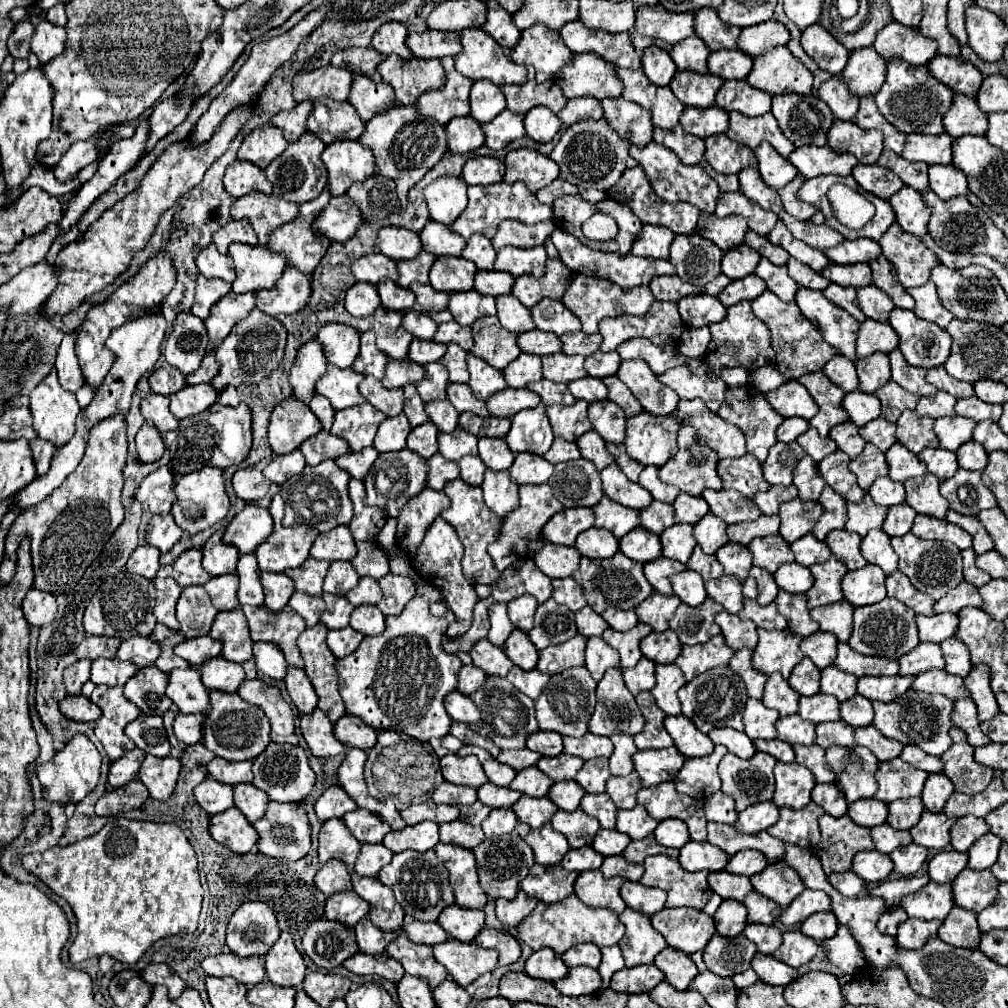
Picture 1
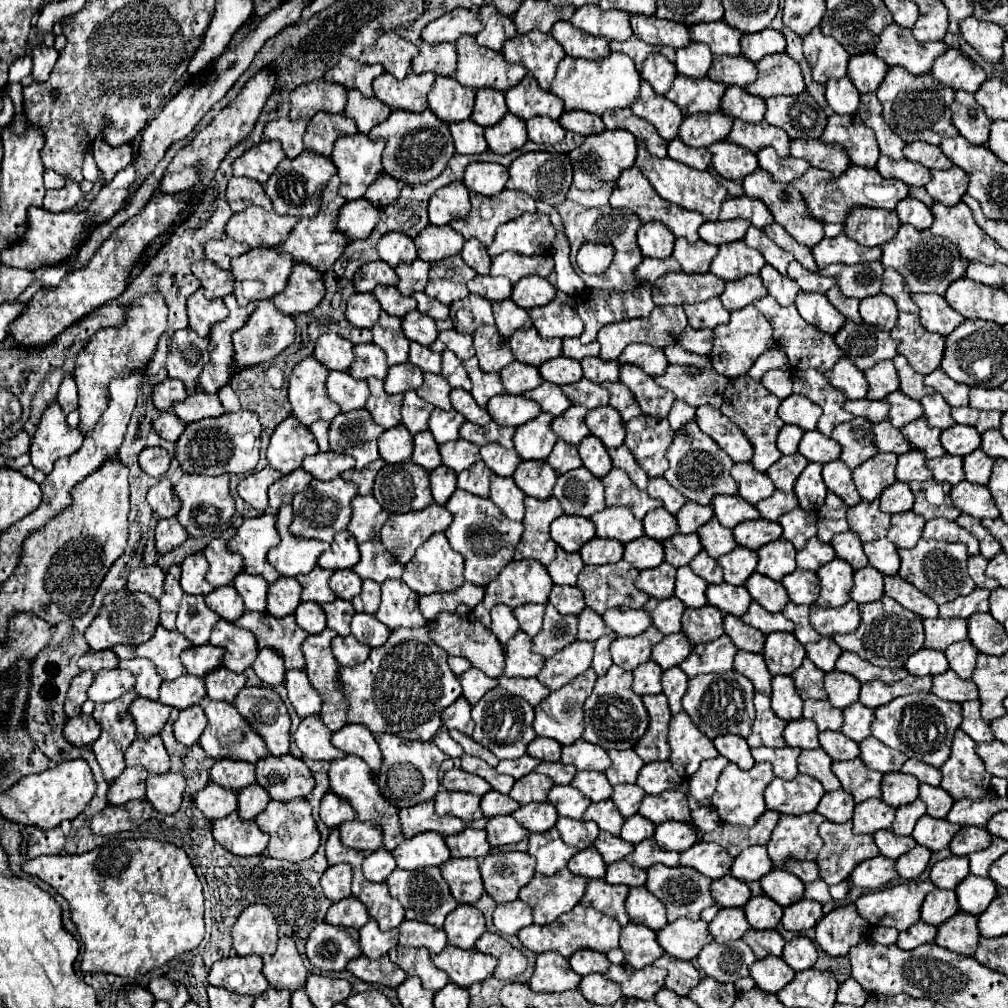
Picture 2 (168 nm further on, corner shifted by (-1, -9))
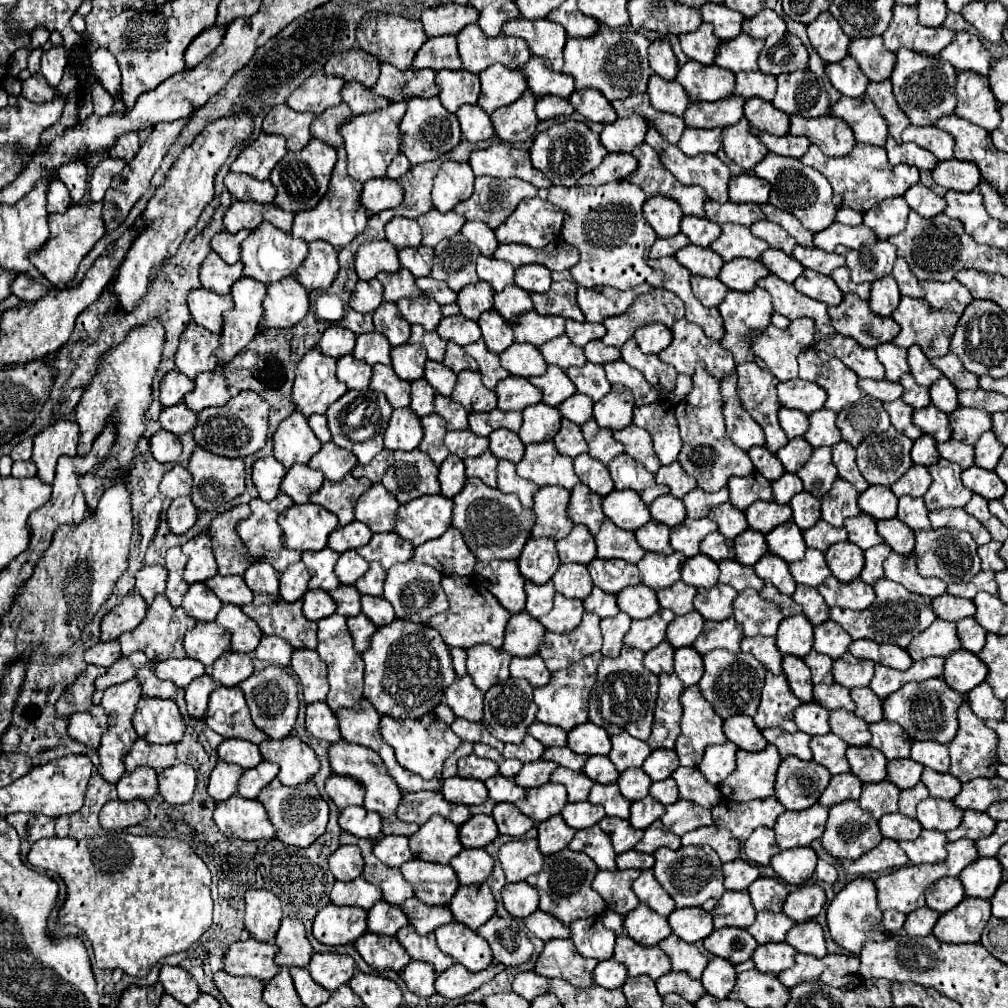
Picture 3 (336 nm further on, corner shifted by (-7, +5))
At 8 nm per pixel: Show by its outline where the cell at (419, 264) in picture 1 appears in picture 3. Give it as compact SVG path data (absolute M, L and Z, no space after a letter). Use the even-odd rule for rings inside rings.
M416 246L416 248L402 248L398 252L402 268L408 268L416 278L418 276L430 276L432 270L432 248L428 246Z

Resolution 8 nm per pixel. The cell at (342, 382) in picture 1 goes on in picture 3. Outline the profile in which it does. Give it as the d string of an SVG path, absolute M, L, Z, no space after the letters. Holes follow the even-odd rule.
M348 354L348 356L338 358L336 376L352 390L368 390L372 366L366 364L364 360L358 360L352 354Z

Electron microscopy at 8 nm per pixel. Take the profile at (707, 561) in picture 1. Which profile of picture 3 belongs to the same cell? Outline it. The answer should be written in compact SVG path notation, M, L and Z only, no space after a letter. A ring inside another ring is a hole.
M712 532L704 538L704 542L700 544L700 552L710 556L712 560L720 562L720 560L726 560L726 558L734 558L734 548L732 544L720 534L720 532Z

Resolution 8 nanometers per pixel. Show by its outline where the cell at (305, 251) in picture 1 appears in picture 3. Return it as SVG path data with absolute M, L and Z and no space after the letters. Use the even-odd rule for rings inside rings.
M340 146L338 148L338 162L334 166L334 174L332 174L328 192L324 194L324 198L320 200L320 204L316 208L296 214L292 234L296 238L306 240L306 242L324 240L324 242L332 242L334 248L348 246L360 234L360 230L366 226L366 220L370 218L368 210L364 210L364 206L360 202L360 190L362 190L362 182L356 182L348 174L348 170L346 170L346 152L344 152L344 146Z

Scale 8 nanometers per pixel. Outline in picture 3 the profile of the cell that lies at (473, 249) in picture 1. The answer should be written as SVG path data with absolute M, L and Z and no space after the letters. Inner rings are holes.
M480 220L466 222L466 226L462 228L462 234L474 246L478 246L484 256L492 256L496 252L496 248L498 248L498 240L496 240L494 232L488 226L484 226L484 222L480 222Z

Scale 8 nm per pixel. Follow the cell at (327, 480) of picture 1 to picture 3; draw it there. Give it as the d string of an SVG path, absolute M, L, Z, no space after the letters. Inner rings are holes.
M346 474L344 480L340 482L324 480L322 488L310 496L310 502L334 512L340 524L344 526L344 524L354 522L354 506L360 494L364 494L370 486L372 484L368 482L368 478L356 480L352 474Z

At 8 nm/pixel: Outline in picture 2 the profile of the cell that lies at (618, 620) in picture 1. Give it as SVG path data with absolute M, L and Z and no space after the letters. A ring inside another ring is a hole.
M614 608L614 610L608 610L602 618L606 626L616 632L616 636L638 636L652 624L650 616L644 610Z

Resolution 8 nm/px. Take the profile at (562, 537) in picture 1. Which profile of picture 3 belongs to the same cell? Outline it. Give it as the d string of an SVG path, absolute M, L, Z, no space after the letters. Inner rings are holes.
M578 484L572 490L572 500L570 500L570 520L574 524L584 524L592 534L600 530L600 522L604 520L602 512L602 498L598 494L592 494L588 486Z

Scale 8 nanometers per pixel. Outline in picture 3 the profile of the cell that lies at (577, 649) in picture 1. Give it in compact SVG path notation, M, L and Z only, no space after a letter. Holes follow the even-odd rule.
M584 612L582 622L572 632L546 632L538 654L542 656L546 668L550 672L556 672L580 662L586 656L592 656L594 652L600 652L600 646L600 618L596 614Z

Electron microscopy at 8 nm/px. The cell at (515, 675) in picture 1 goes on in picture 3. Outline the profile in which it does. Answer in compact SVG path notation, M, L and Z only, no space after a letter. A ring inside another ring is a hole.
M538 654L528 656L528 658L514 658L510 664L510 674L512 674L512 678L528 680L530 686L534 686L534 688L546 686L550 680L550 672L546 670L546 666Z

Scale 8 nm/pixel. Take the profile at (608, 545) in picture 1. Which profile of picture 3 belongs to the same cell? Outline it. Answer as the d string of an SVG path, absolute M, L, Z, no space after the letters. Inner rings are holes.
M604 518L600 532L596 534L596 546L600 558L622 558L632 564L638 564L646 550L642 550L634 538L634 532L618 528L614 522Z

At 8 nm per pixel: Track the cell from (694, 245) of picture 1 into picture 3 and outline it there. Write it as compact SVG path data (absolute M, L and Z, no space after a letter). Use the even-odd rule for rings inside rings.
M684 216L680 222L680 230L690 238L696 246L710 246L720 236L720 226L708 218L696 218L696 216Z

